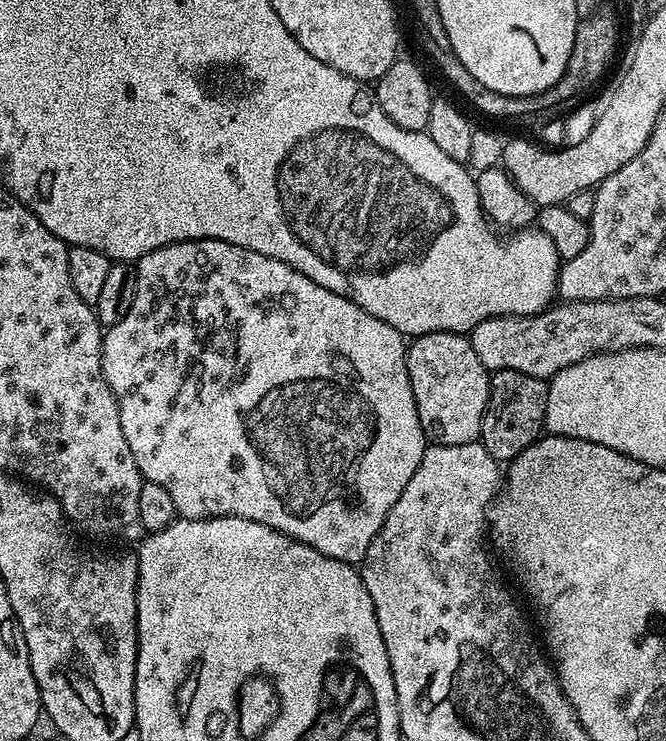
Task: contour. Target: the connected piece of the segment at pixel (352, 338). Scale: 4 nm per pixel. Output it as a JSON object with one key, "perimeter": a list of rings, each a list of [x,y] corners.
{"perimeter":[[[187,240],[154,249],[135,261],[138,291],[126,318],[104,332],[102,368],[104,377],[118,402],[122,434],[130,442],[130,454],[138,462],[141,477],[147,483],[162,486],[174,501],[177,513],[186,520],[209,520],[212,516],[241,516],[283,532],[293,540],[301,540],[343,564],[359,565],[366,550],[386,522],[390,506],[398,502],[406,482],[426,447],[422,422],[418,422],[418,406],[410,386],[406,366],[408,350],[405,337],[394,326],[366,314],[354,302],[318,286],[306,274],[294,270],[278,258],[246,250],[221,240]]]}

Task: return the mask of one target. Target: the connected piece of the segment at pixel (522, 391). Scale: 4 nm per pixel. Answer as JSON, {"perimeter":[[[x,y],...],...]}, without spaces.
{"perimeter":[[[498,370],[491,373],[488,381],[488,401],[480,427],[479,443],[496,459],[497,462],[511,462],[526,450],[534,441],[539,440],[544,432],[544,419],[546,418],[546,398],[548,385],[545,381],[534,378],[530,374],[518,374],[518,370]]]}

